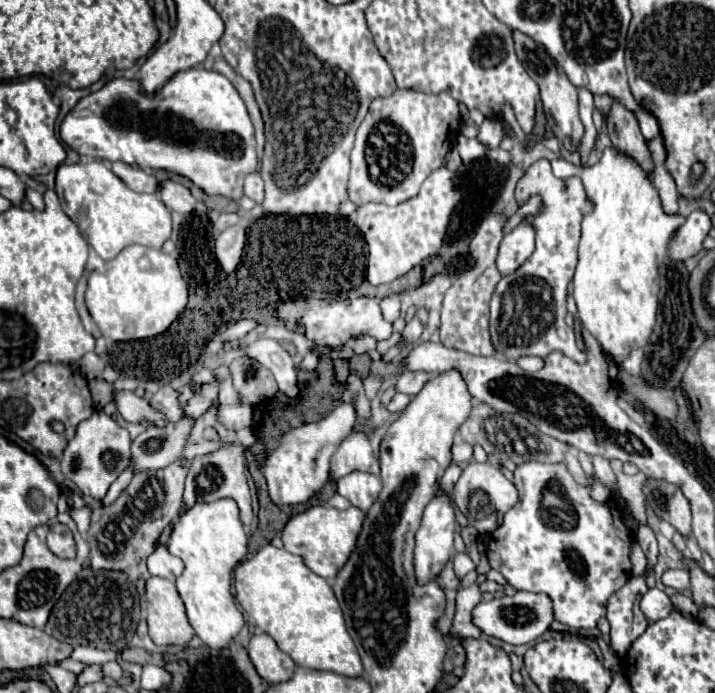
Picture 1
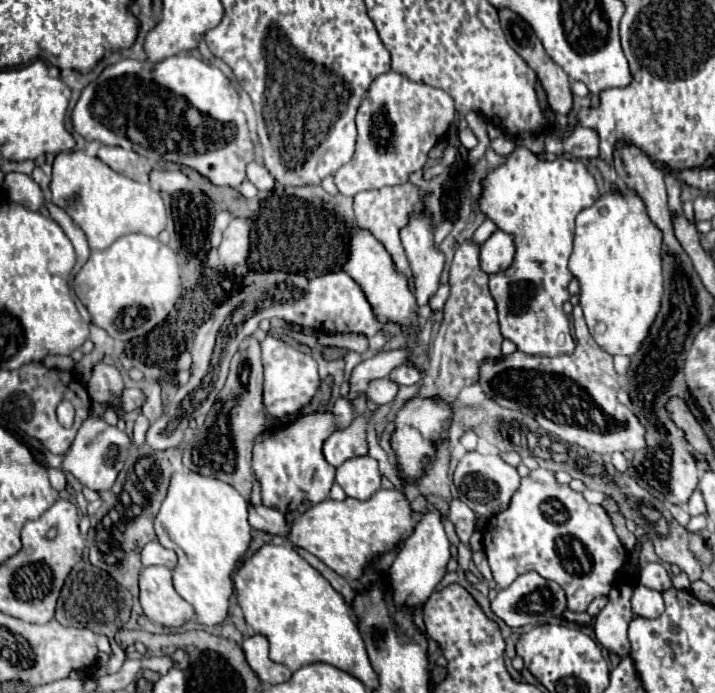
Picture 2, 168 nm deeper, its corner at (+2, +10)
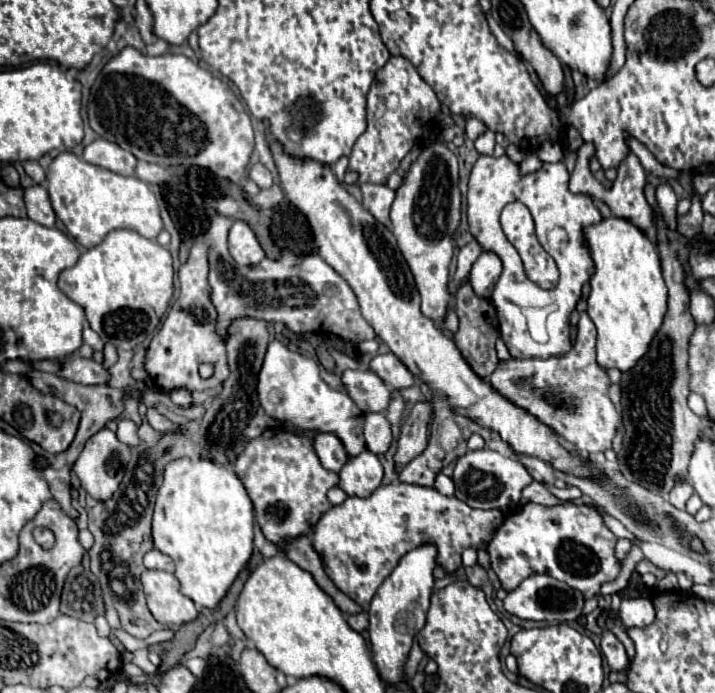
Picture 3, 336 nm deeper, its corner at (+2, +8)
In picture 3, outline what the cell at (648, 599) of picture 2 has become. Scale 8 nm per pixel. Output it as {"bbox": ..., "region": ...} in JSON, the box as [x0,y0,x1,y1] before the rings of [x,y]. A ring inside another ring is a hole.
{"bbox":[618,598,654,628],"region":[[[630,598],[622,600],[618,618],[624,628],[642,628],[654,622],[654,606],[648,598]]]}

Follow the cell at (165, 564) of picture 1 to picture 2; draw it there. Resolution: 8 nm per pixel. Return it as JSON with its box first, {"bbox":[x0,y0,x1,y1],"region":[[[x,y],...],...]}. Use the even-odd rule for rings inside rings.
{"bbox":[142,540,176,568],"region":[[[158,540],[146,544],[142,548],[142,564],[144,566],[154,566],[154,564],[160,564],[160,566],[166,566],[166,568],[174,568],[176,566],[176,552],[174,550],[168,550],[164,548]]]}

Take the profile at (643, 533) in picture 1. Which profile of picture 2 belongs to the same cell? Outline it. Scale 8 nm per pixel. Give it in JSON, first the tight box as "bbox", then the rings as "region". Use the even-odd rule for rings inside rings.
{"bbox":[594,584,634,656],"region":[[[616,584],[610,594],[608,602],[602,612],[596,616],[594,632],[596,640],[610,652],[618,656],[630,654],[630,640],[628,640],[628,624],[634,618],[630,608],[632,586],[630,584]]]}

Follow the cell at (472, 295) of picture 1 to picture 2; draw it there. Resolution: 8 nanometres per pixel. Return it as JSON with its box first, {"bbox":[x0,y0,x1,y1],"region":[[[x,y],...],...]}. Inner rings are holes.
{"bbox":[420,240,502,402],"region":[[[466,240],[454,254],[450,264],[450,296],[444,306],[444,318],[440,330],[432,342],[430,360],[426,364],[424,386],[420,396],[442,396],[454,402],[464,386],[476,384],[478,366],[484,358],[500,356],[502,334],[498,328],[496,306],[488,292],[488,274],[480,268],[480,244]]]}

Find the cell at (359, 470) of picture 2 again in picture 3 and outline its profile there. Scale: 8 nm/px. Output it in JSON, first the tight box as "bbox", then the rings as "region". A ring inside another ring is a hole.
{"bbox":[340,450,382,498],"region":[[[370,450],[350,458],[340,470],[340,488],[348,496],[368,498],[382,482],[382,464]]]}

